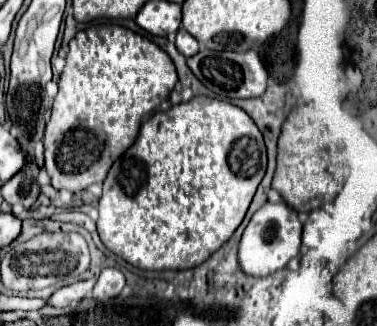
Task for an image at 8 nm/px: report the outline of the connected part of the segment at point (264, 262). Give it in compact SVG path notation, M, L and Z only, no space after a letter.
M266 202L250 220L246 226L240 248L238 248L238 260L246 274L250 276L268 276L276 270L286 268L290 258L296 258L300 254L300 238L302 238L302 224L298 220L298 214L294 208L290 208L286 202Z

